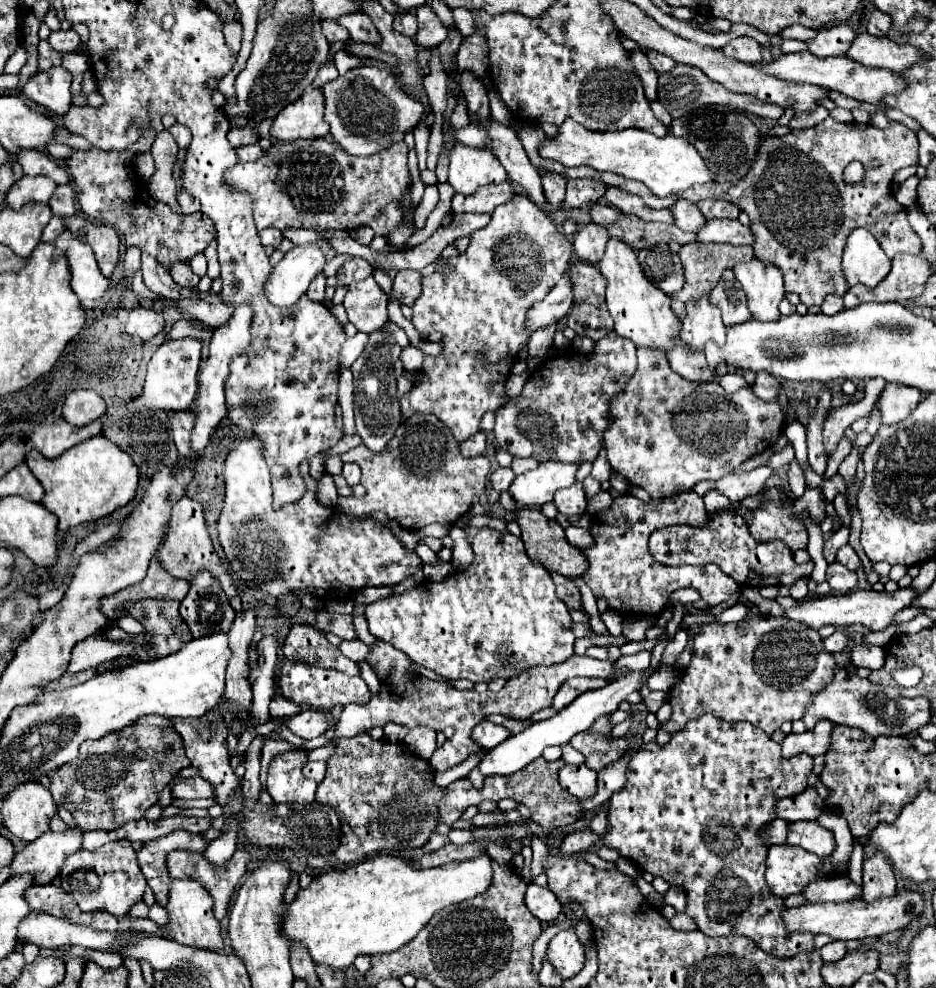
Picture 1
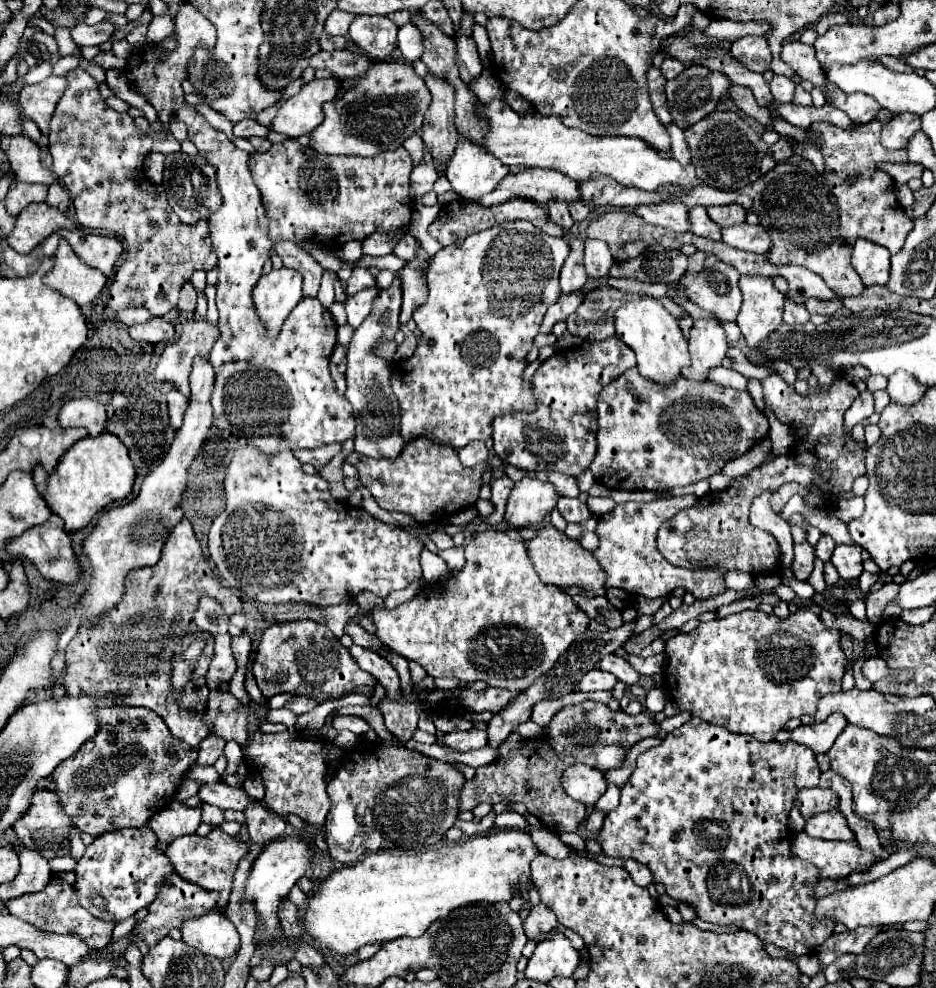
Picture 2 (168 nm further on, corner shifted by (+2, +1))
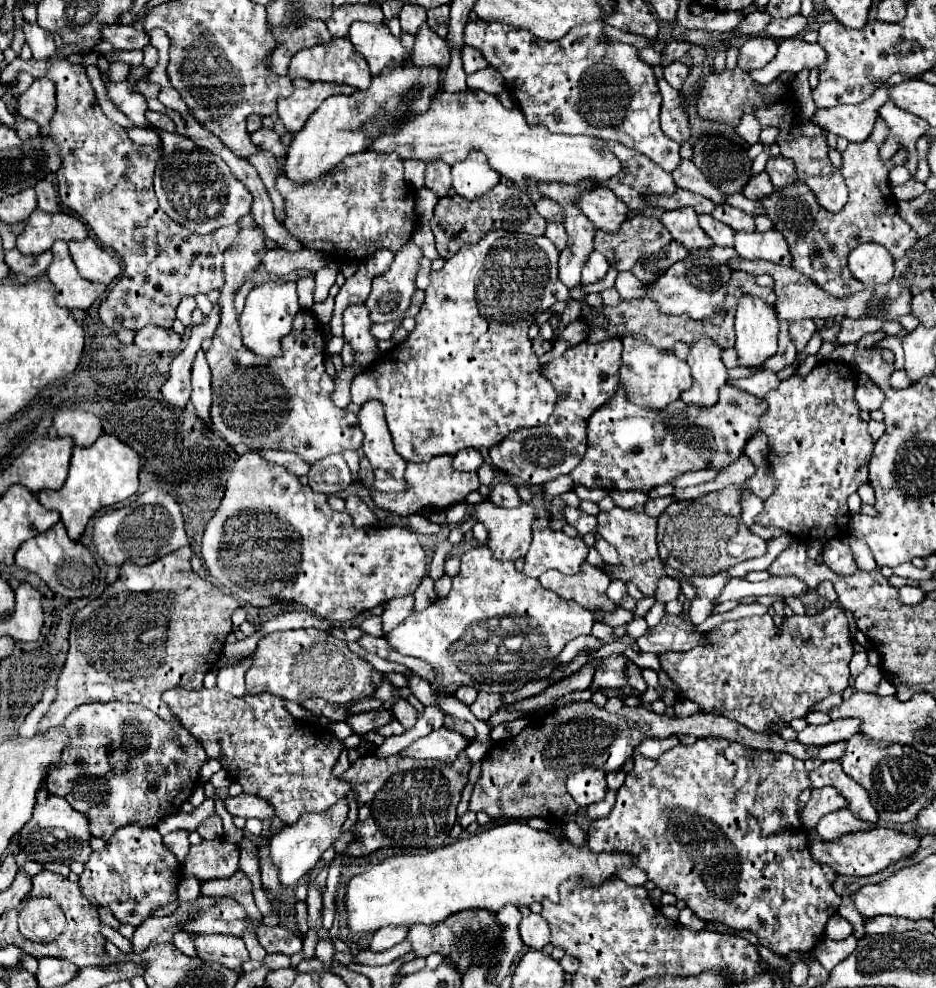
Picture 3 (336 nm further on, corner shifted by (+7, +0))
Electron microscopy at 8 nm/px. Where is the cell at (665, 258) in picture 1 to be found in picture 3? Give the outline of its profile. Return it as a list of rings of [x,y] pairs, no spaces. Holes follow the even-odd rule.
[[[671,241],[667,247],[663,247],[663,251],[659,253],[647,253],[647,255],[641,255],[639,261],[633,265],[631,273],[645,285],[651,285],[655,283],[673,263],[681,261],[687,257],[687,249],[681,245],[681,243],[675,243]]]

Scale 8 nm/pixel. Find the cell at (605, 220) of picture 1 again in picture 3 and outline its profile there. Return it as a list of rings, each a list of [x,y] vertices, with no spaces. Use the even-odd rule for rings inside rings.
[[[543,197],[535,203],[535,207],[537,207],[539,215],[543,215],[545,221],[561,221],[563,219],[563,207],[553,199]]]

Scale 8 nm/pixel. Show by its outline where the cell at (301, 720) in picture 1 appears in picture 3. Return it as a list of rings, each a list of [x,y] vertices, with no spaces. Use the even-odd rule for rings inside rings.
[[[369,711],[369,713],[359,713],[359,715],[353,715],[347,719],[347,723],[351,725],[351,729],[357,733],[357,735],[365,735],[369,731],[375,731],[379,729],[381,725],[385,725],[389,719],[391,719],[391,711]]]

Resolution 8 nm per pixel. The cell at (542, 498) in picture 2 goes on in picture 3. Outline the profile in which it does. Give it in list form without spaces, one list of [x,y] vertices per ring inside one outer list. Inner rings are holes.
[[[483,501],[479,505],[469,505],[467,503],[467,515],[469,517],[475,517],[477,521],[481,521],[487,531],[489,531],[489,541],[487,545],[493,549],[493,555],[497,559],[503,559],[503,561],[517,561],[519,557],[525,557],[527,555],[527,549],[531,545],[531,525],[533,521],[537,519],[535,515],[535,505],[533,503],[527,503],[527,501],[521,501],[519,507],[513,507],[513,509],[503,509],[503,507],[495,507],[493,503],[489,501]]]

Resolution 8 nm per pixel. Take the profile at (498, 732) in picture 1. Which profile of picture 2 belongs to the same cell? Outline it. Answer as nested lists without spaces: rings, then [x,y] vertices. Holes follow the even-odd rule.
[[[476,728],[466,730],[466,732],[450,732],[450,734],[444,734],[442,738],[438,738],[438,744],[444,744],[458,752],[468,752],[468,750],[486,746],[488,734],[484,730],[476,730]]]

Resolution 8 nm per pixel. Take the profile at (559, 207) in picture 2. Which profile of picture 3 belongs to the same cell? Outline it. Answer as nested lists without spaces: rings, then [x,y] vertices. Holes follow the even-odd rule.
[[[547,223],[545,237],[549,237],[559,251],[563,251],[563,247],[567,245],[567,231],[565,231],[563,223]]]

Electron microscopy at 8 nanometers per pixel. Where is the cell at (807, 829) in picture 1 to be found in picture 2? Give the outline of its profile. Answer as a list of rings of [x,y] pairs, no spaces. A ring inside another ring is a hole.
[[[830,810],[824,814],[816,814],[806,822],[806,834],[824,840],[852,840],[854,834],[840,814],[840,810]]]

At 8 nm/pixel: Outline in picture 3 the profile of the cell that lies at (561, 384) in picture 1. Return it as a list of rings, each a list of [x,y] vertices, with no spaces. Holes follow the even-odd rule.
[[[609,339],[609,345],[605,345],[605,341],[601,343],[579,343],[571,349],[567,349],[561,357],[549,361],[547,365],[541,365],[541,375],[545,379],[551,379],[551,385],[557,393],[557,403],[555,409],[551,413],[551,417],[547,419],[545,425],[539,427],[521,427],[513,433],[509,433],[501,443],[493,445],[489,449],[491,461],[497,469],[505,471],[507,475],[515,475],[519,479],[523,479],[527,485],[543,485],[551,479],[557,479],[563,473],[571,473],[579,461],[585,455],[587,449],[587,421],[593,415],[593,411],[597,407],[601,407],[605,403],[607,397],[613,395],[617,381],[619,381],[619,367],[621,367],[621,339]]]

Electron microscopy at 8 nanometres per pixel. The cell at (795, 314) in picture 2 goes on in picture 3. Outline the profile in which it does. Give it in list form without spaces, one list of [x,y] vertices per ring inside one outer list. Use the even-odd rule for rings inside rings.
[[[803,319],[803,321],[791,321],[789,323],[789,337],[795,343],[797,351],[803,351],[807,341],[811,339],[811,335],[815,333],[815,323],[813,319]]]

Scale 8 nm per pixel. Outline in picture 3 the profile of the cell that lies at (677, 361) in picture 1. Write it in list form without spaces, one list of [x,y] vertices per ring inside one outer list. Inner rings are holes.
[[[757,371],[755,375],[747,377],[747,379],[727,379],[727,383],[735,389],[741,389],[741,391],[747,391],[751,395],[757,395],[757,397],[765,397],[767,391],[775,389],[779,385],[779,379],[775,377],[773,371]]]

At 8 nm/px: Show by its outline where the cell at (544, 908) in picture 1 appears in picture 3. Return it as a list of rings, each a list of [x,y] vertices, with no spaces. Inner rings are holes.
[[[531,913],[519,923],[521,939],[531,949],[543,949],[549,943],[549,923],[541,919],[541,915]]]

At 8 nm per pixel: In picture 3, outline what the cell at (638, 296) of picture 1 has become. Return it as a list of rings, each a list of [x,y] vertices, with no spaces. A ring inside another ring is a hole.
[[[623,337],[623,363],[621,363],[621,383],[629,391],[629,399],[649,409],[663,409],[667,403],[679,399],[681,391],[691,387],[691,371],[685,361],[655,347],[649,341],[637,337]]]

